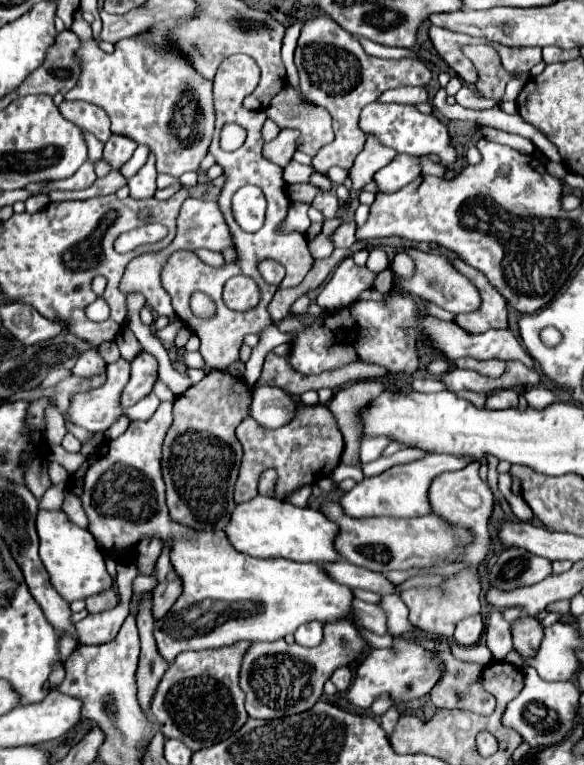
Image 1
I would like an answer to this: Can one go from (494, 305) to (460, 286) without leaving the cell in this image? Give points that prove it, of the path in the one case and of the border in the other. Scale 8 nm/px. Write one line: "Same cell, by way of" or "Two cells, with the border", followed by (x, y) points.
Two cells, with the border (449, 259), (452, 267), (455, 267), (456, 271), (459, 271), (477, 287), (481, 299), (477, 311), (457, 315)

